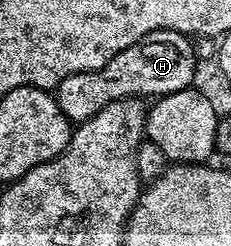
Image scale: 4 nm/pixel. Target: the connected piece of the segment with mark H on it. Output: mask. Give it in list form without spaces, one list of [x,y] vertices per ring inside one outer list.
[[[154,31],[141,41],[129,45],[113,61],[109,61],[101,69],[73,73],[65,77],[57,88],[59,108],[72,124],[78,125],[93,117],[105,105],[115,99],[132,97],[158,97],[188,90],[194,81],[197,52],[190,38],[179,31]]]

